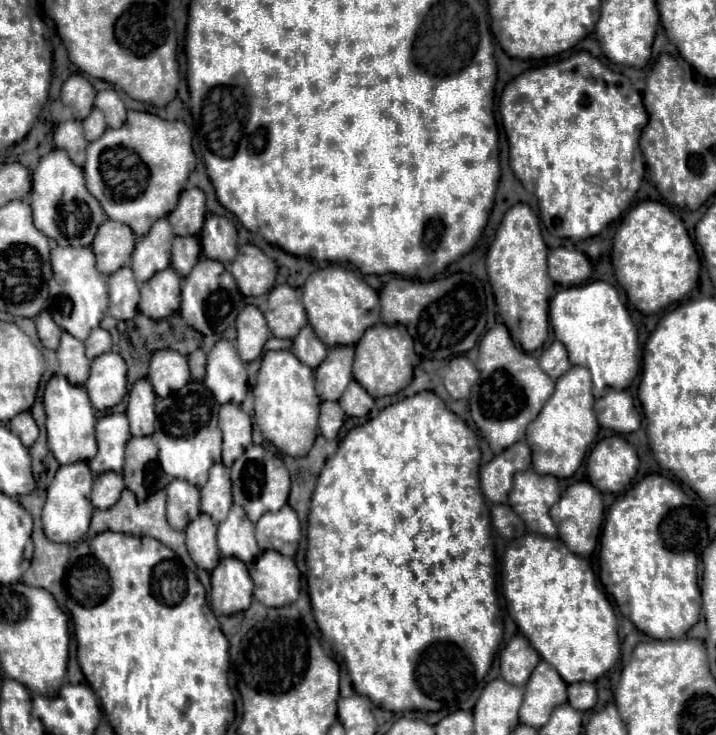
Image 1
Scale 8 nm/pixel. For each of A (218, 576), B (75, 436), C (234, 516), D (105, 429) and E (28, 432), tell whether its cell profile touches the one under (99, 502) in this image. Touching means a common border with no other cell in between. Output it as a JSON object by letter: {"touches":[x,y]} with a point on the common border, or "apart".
{"A":"apart","B":"apart","C":"apart","D":{"touches":[108,471]},"E":"apart"}

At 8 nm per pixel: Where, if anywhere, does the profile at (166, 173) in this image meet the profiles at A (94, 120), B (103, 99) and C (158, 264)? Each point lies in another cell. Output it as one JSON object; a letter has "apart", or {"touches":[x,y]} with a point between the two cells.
{"A":{"touches":[99,137]},"B":{"touches":[122,124]},"C":{"touches":[150,226]}}

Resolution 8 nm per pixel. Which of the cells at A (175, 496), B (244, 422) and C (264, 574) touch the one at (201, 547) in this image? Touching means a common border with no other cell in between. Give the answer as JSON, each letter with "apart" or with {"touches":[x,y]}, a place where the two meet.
{"A":{"touches":[191,521]},"B":"apart","C":"apart"}

